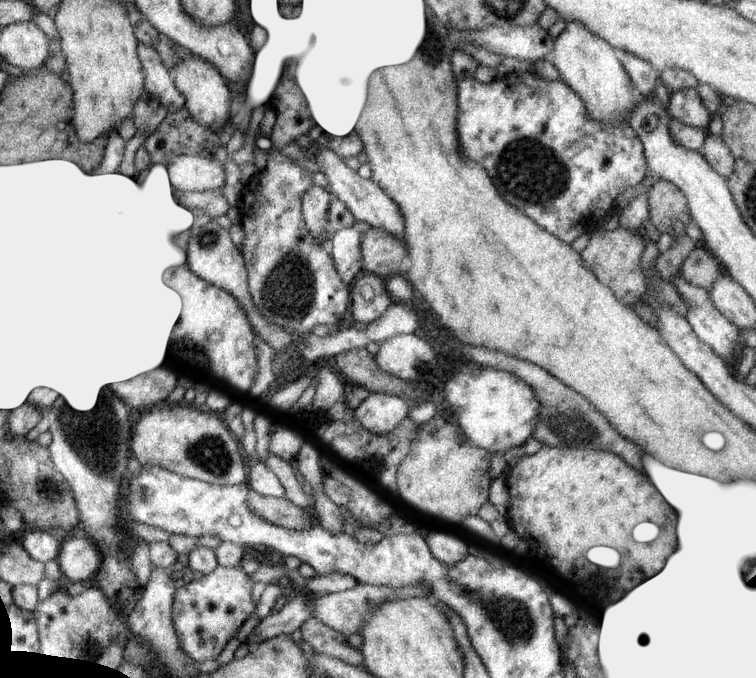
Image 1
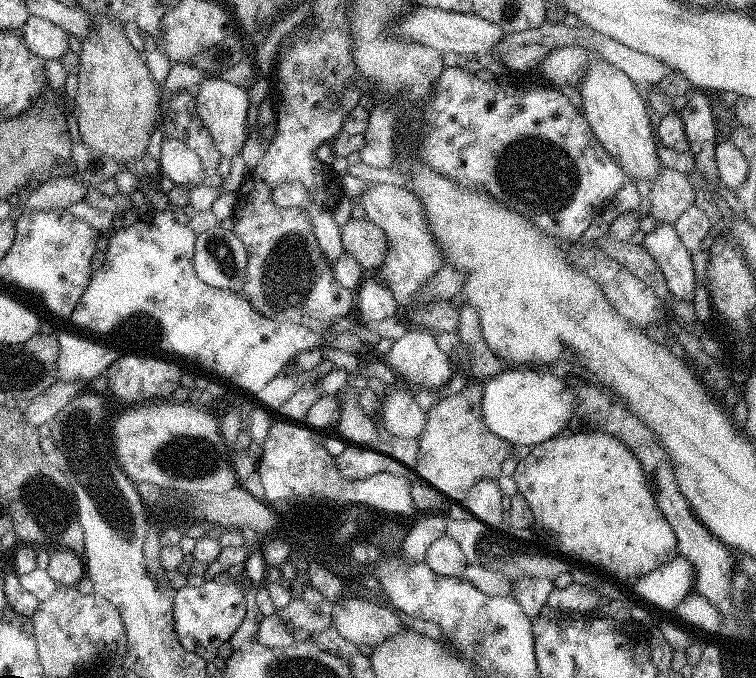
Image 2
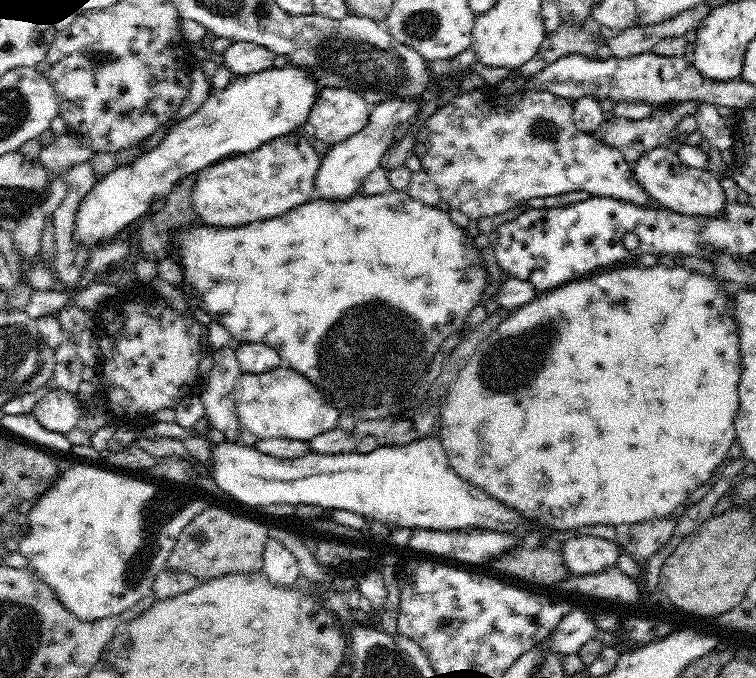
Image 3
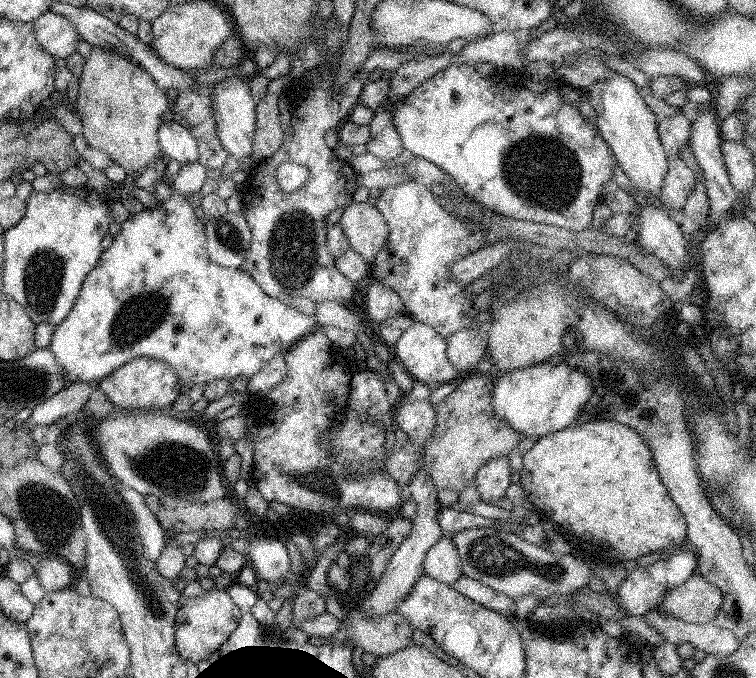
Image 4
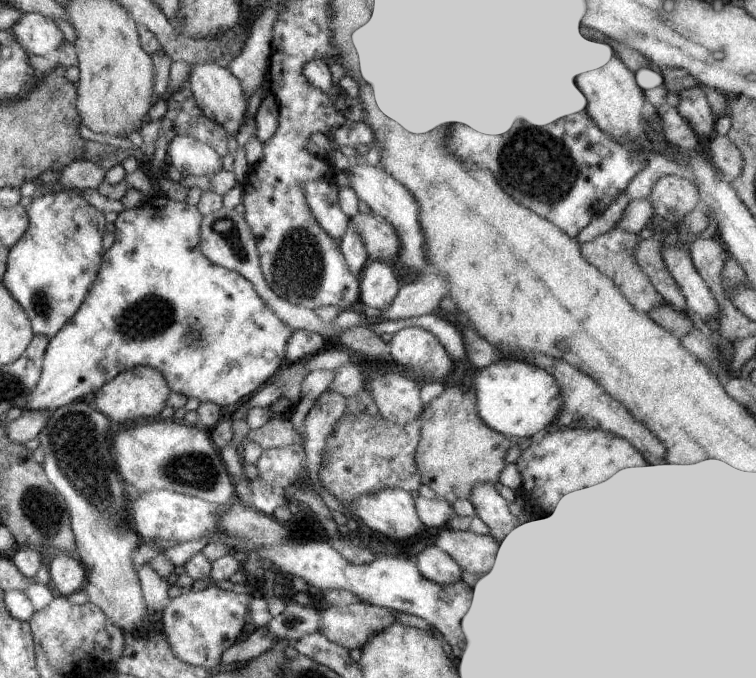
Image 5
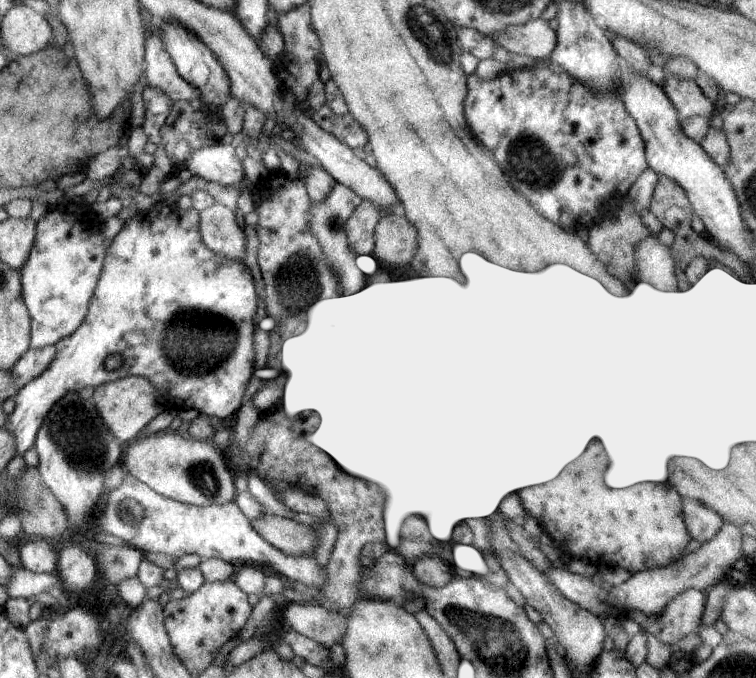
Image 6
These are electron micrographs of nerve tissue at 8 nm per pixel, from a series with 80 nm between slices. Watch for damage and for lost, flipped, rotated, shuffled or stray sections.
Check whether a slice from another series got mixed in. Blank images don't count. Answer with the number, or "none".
3

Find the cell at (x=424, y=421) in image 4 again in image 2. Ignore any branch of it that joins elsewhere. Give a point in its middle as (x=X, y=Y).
(x=405, y=420)

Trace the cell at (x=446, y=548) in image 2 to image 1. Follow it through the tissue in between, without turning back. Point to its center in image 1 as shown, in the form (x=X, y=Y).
(x=446, y=546)

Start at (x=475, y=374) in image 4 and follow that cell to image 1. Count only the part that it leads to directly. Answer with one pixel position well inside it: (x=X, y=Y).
(x=442, y=478)

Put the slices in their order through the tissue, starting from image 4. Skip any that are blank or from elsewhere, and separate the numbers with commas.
4, 2, 5, 1, 6

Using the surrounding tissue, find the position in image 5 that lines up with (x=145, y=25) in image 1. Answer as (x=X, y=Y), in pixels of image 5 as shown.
(x=151, y=16)

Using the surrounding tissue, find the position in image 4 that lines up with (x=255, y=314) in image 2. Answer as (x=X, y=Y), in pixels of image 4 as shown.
(x=264, y=296)

